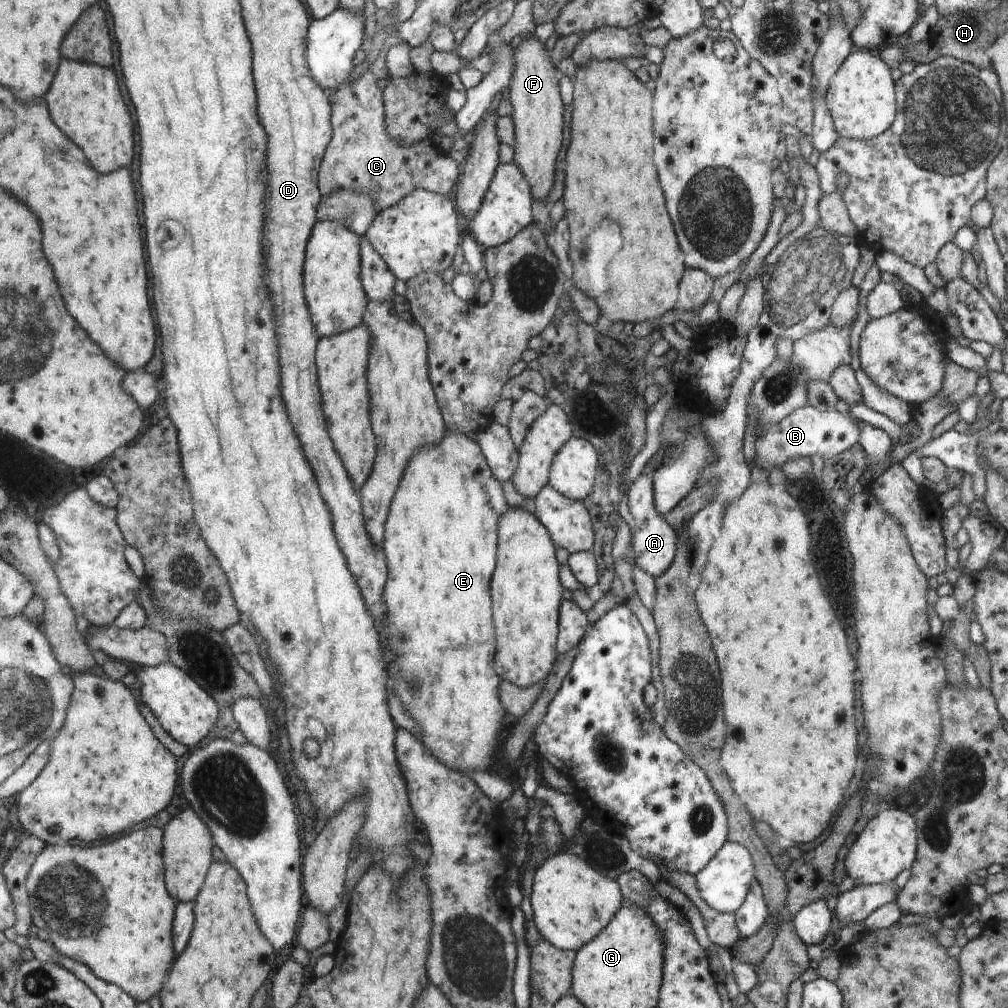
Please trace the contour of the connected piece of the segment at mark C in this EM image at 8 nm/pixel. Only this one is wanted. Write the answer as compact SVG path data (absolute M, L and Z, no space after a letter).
M369 70L352 86L344 85L334 94L333 140L321 162L322 194L354 187L373 198L377 212L396 205L414 189L448 194L460 176L458 164L448 155L441 155L438 145L430 146L424 140L418 145L401 147L389 137L385 126L384 94L377 81Z

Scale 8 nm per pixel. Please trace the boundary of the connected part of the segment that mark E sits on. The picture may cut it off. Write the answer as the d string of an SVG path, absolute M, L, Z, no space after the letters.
M446 428L445 436L435 445L424 445L410 457L410 466L406 466L406 478L402 479L402 490L398 490L398 498L394 498L394 506L389 506L390 522L385 522L386 542L382 541L382 548L387 560L389 580L386 582L383 601L387 606L387 622L385 637L389 647L395 652L395 660L389 666L389 680L393 684L395 693L404 702L407 713L420 725L420 740L431 753L446 766L454 768L472 768L472 770L485 771L492 760L494 746L498 742L498 734L502 728L504 709L500 694L501 678L492 668L494 658L494 624L492 624L492 608L490 608L490 578L496 564L496 530L500 517L508 512L506 498L502 492L502 484L490 470L489 463L484 460L481 446L460 431Z

